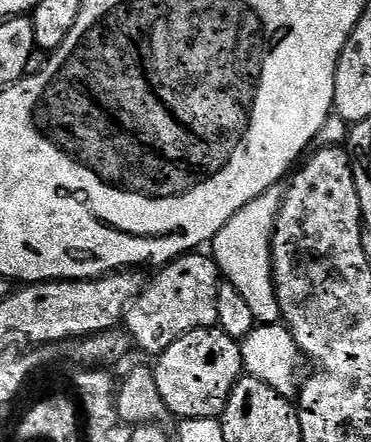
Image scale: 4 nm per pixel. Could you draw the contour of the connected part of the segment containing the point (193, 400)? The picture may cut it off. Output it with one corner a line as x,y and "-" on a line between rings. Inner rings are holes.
196,328
171,342
171,346
167,346
167,350
156,357
152,370
155,386
172,415
174,412
181,420
216,420
225,413
231,390
243,375
241,346
222,328

